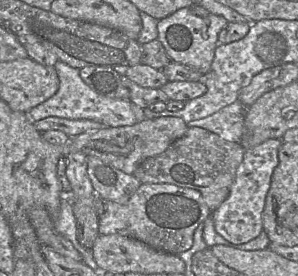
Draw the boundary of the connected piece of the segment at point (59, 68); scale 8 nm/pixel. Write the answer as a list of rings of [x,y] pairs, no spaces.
[[[60,60],[56,62],[54,67],[59,76],[59,89],[52,97],[25,113],[30,122],[34,123],[54,116],[73,120],[93,120],[105,127],[130,126],[137,123],[130,100],[112,99],[97,93],[83,81],[79,69]]]

